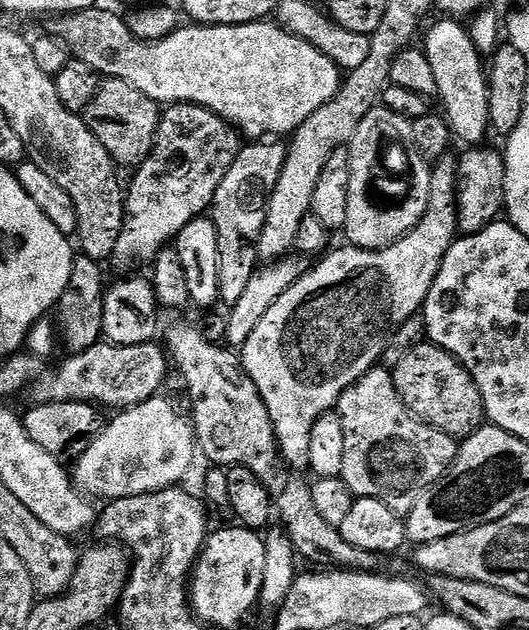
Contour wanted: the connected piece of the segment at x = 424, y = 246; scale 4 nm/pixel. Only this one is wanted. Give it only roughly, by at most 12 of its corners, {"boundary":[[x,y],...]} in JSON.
{"boundary":[[458,168],[380,251],[324,254],[243,343],[288,468],[422,312]]}

